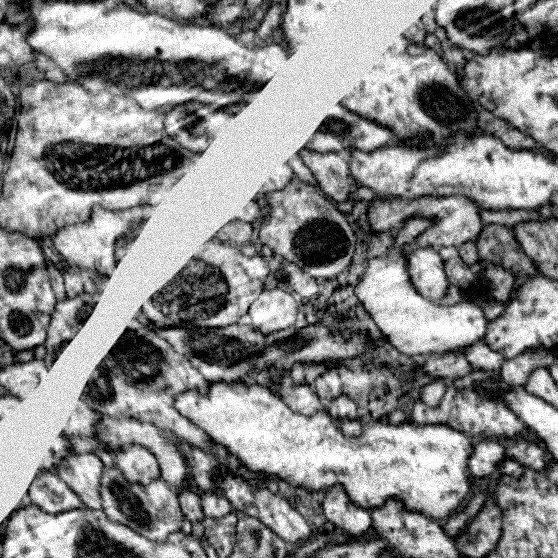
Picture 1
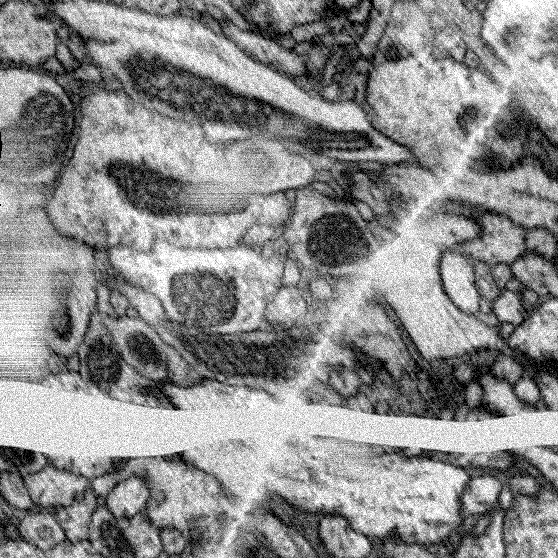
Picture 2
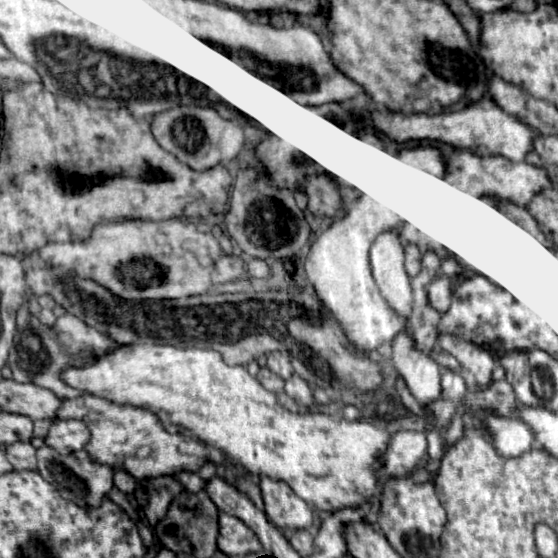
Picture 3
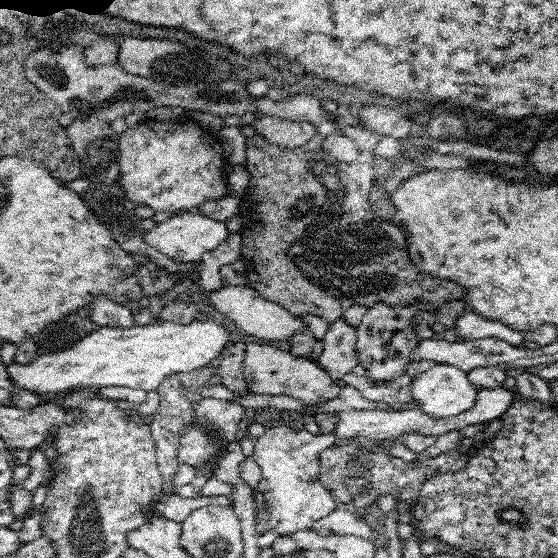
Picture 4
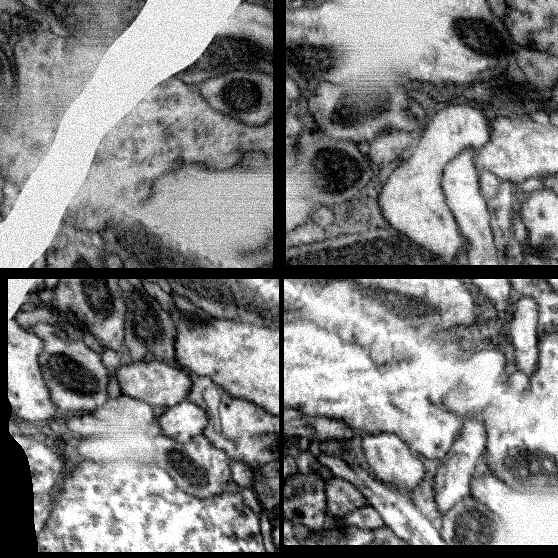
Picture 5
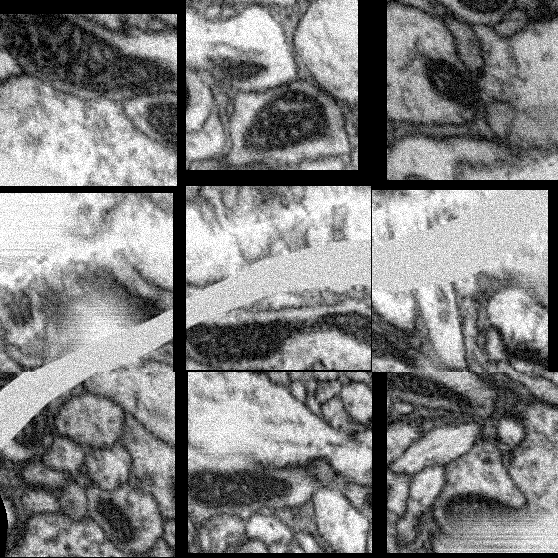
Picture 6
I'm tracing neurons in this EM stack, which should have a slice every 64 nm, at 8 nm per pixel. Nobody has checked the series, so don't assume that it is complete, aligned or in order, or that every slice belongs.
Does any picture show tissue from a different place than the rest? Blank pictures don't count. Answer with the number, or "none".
4

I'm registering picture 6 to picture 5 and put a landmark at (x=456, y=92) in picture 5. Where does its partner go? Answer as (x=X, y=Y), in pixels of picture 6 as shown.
(x=413, y=127)

